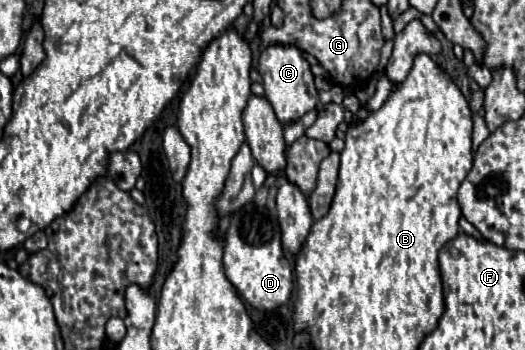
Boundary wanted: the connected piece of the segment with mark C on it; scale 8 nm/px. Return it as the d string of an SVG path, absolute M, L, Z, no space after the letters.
M275 44L275 46L269 46L265 52L261 52L259 74L263 76L267 100L273 106L281 124L289 124L317 106L319 94L317 94L317 88L313 82L311 66L303 58L301 48L297 44Z

